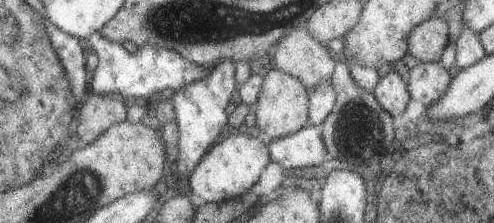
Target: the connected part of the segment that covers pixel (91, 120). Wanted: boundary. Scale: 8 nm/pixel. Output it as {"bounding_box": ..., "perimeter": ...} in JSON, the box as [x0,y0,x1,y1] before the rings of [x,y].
{"bounding_box":[73,92,127,147],"perimeter":[[[89,92],[83,99],[83,105],[79,107],[79,111],[75,112],[74,123],[77,125],[77,129],[73,133],[79,136],[80,147],[89,145],[99,138],[109,127],[126,121],[127,105],[123,103],[121,98],[107,96],[107,95],[96,95]]]}

